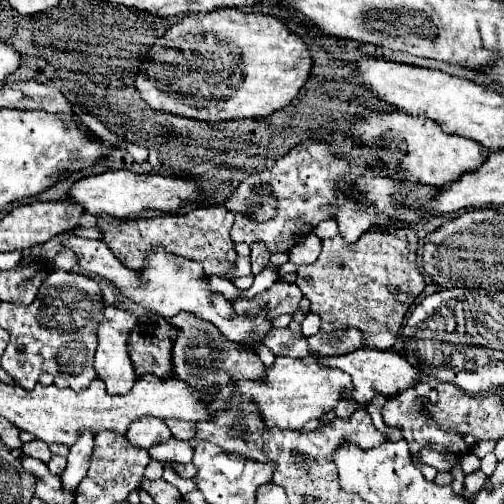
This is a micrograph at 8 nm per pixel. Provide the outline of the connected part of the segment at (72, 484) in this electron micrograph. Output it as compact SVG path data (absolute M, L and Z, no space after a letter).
M84 430L80 440L70 448L68 466L66 466L64 474L60 476L62 478L62 486L66 490L78 488L78 484L86 476L88 464L90 464L90 456L92 456L92 448L94 448L94 436L92 436L92 432Z

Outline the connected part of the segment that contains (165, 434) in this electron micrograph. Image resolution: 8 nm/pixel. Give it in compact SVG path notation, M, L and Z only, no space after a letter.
M140 418L128 428L126 438L132 446L148 450L150 446L168 442L172 438L172 432L160 418Z

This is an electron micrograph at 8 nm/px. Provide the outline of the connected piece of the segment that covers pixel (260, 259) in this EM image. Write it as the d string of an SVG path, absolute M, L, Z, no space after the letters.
M254 242L250 248L252 248L252 256L250 256L252 274L258 274L270 262L270 254L268 254L268 250L266 250L266 246L262 242Z

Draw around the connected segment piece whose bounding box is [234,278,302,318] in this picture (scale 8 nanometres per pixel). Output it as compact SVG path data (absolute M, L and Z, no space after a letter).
M280 278L268 290L264 290L262 294L256 294L252 300L236 302L234 310L238 314L266 312L266 316L278 318L282 314L294 314L300 300L302 300L300 288L296 284L288 284Z

